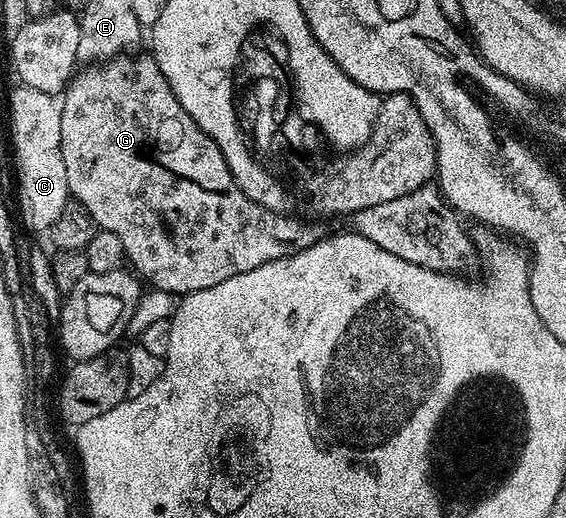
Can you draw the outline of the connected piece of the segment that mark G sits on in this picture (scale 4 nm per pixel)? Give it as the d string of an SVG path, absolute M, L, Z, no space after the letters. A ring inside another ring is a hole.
M152 55L132 56L114 58L98 63L96 66L86 67L82 76L80 73L69 81L69 86L65 89L63 99L60 101L59 142L63 154L63 167L67 170L70 197L85 207L87 214L91 214L94 225L100 231L115 234L123 241L123 250L128 263L130 265L133 263L132 271L146 285L164 292L171 292L174 297L180 298L195 290L207 290L207 286L219 286L219 282L227 282L227 278L235 278L235 274L247 274L247 270L255 270L255 266L263 266L267 262L275 262L279 258L290 256L304 248L310 248L315 241L322 239L323 231L321 232L319 225L300 224L293 216L280 216L277 210L264 208L263 205L249 200L247 194L243 194L243 190L235 182L219 146L199 128L191 115L187 114L187 110L179 106L167 78L163 78Z

